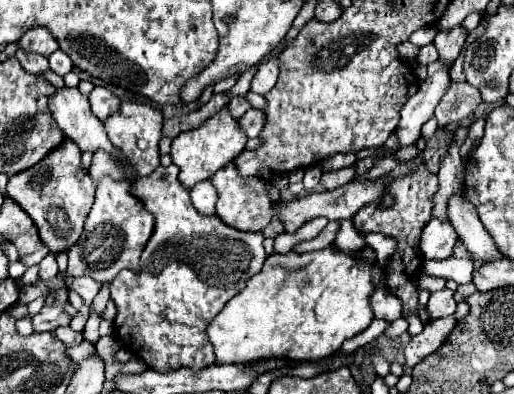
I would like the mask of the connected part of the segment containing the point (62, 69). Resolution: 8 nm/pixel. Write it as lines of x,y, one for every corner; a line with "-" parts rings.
56,50
54,54
50,54
48,60
50,60
50,70
56,72
58,76
64,76
64,74
68,74
72,70
72,60
62,50

